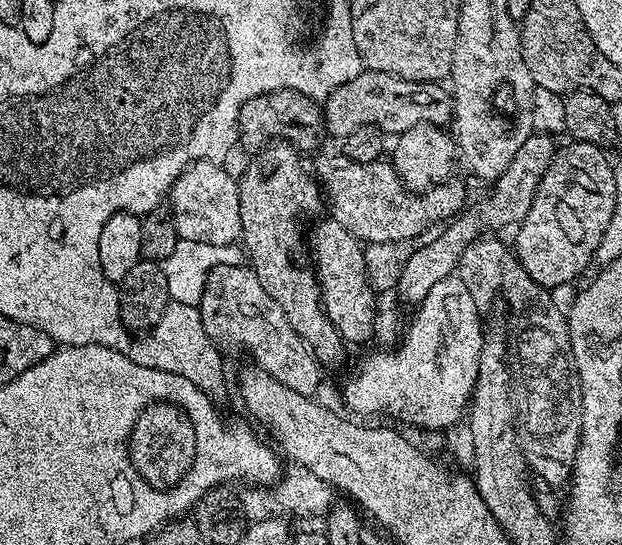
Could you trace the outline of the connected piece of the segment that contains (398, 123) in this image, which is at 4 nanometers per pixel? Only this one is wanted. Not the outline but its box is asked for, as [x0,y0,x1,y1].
[324,70,454,138]

